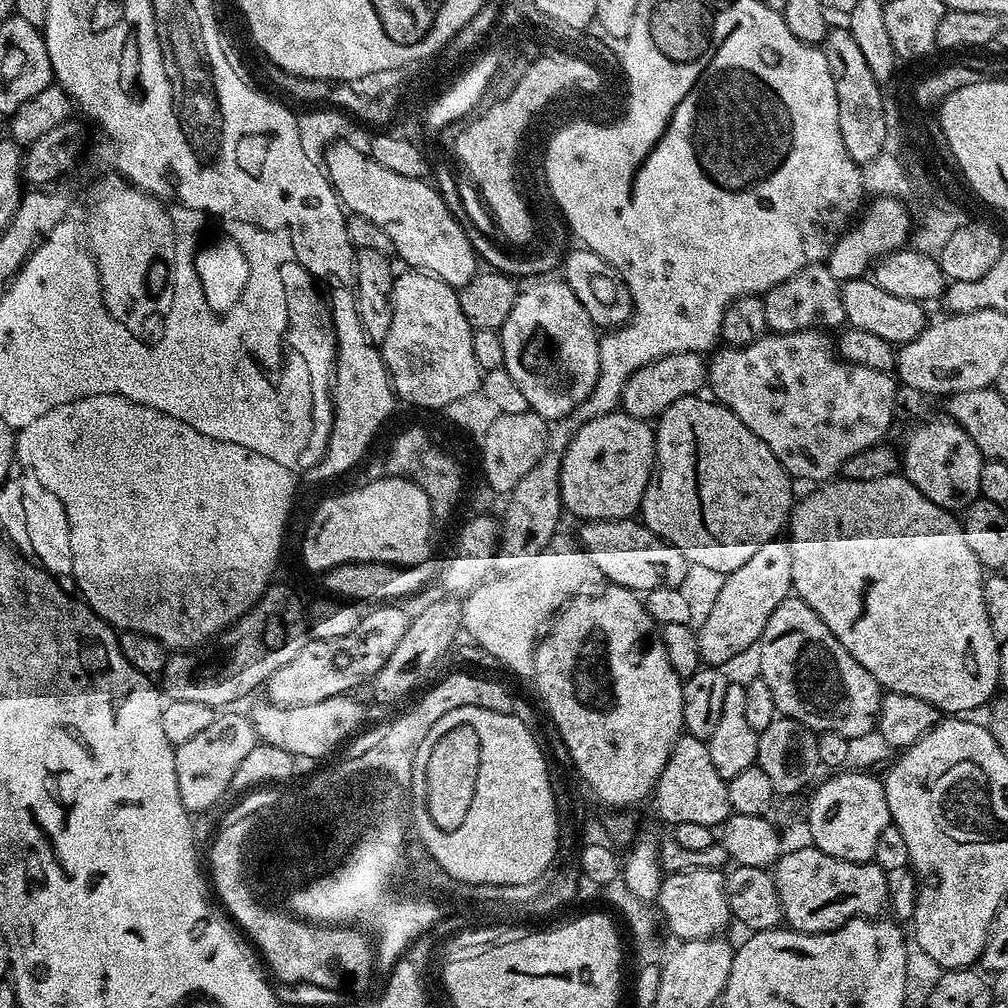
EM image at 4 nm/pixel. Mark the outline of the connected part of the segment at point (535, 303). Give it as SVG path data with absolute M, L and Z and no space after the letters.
M545 279L545 284L536 284L517 295L514 310L506 318L500 329L502 338L503 368L518 385L518 390L526 398L529 409L551 422L570 414L588 397L590 390L598 382L600 369L600 342L598 329L593 324L590 314L582 310L582 302L574 298L574 290L563 279Z

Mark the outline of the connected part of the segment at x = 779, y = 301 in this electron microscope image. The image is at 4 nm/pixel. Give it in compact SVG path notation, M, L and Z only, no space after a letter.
M827 263L811 264L798 274L790 274L786 282L778 282L770 291L763 293L766 306L766 322L774 332L807 332L809 330L832 330L845 323L841 281L830 274Z

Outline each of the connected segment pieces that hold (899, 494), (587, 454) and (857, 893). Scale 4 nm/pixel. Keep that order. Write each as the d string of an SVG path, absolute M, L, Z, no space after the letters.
M900 474L874 478L870 482L836 478L813 488L816 489L809 496L804 496L801 500L799 497L786 524L795 595L804 600L806 606L810 606L810 610L814 610L818 618L822 618L822 622L826 622L830 634L834 634L834 638L838 638L838 642L846 646L850 655L880 683L881 689L914 694L914 698L930 702L944 714L972 714L975 708L982 707L984 703L987 705L997 695L996 688L998 689L1000 684L1000 644L994 638L994 630L990 630L990 618L986 618L986 606L982 602L982 586L986 572L978 558L974 558L974 550L970 550L970 545L966 543L963 523L957 517L955 520L952 517L955 515L949 509L940 508L927 500Z
M617 410L594 418L574 434L566 454L562 458L560 471L560 497L567 511L581 516L581 521L590 520L626 520L635 517L648 482L656 467L656 433L647 420L627 416L623 410Z
M815 846L785 851L774 865L774 875L778 886L778 898L784 911L783 923L794 932L833 932L846 922L857 918L876 918L888 904L889 873L880 869L875 862L855 864L842 858L834 858Z

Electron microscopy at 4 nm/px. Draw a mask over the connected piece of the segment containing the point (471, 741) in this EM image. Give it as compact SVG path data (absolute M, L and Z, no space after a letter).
M448 724L444 732L436 732L436 740L432 740L432 752L428 752L428 760L424 760L425 797L440 796L440 801L435 801L430 810L430 822L436 832L452 836L452 832L464 828L464 820L474 798L474 786L478 786L480 780L480 764L484 764L484 744L480 744L480 732L476 732L476 724Z

